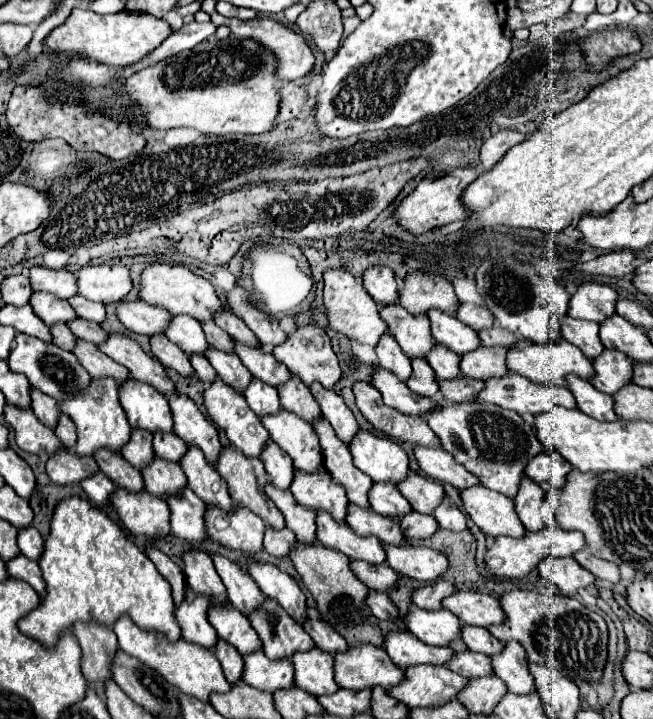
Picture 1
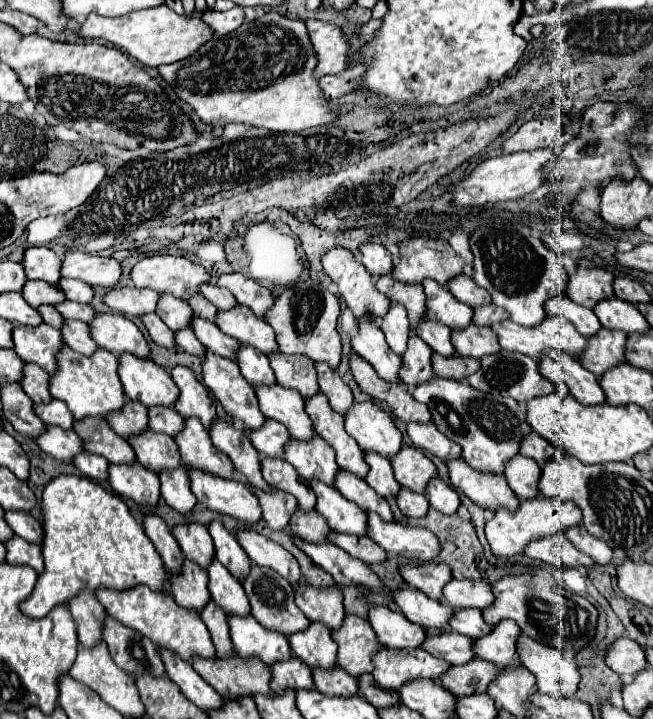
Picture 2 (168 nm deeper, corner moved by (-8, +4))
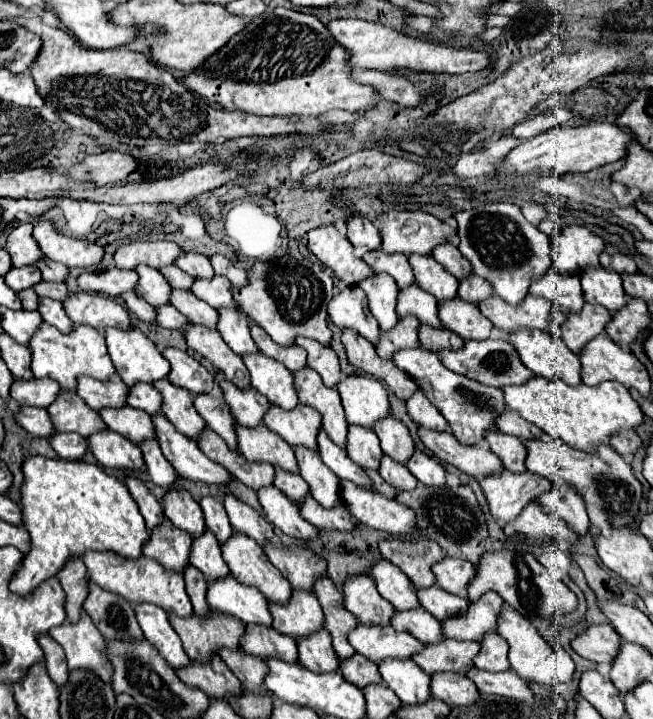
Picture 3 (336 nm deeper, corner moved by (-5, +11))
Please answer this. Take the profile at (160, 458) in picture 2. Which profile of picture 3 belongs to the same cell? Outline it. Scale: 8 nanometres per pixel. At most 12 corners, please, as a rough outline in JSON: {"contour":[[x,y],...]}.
{"contour":[[103,409],[111,431],[135,445],[157,439],[151,417],[141,409]]}

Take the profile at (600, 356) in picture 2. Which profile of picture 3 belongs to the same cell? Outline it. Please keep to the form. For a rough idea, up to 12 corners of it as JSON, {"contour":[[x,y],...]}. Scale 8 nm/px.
{"contour":[[585,303],[579,313],[563,309],[565,323],[551,333],[577,355],[591,339],[603,335],[611,313]]}

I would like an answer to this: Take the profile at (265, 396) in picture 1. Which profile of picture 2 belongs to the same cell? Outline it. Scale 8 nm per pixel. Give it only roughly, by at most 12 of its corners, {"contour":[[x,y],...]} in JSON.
{"contour":[[240,344],[236,362],[250,384],[276,382],[260,350]]}

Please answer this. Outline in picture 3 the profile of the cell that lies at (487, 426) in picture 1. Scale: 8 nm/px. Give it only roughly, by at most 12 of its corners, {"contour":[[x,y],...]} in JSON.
{"contour":[[423,347],[393,363],[423,389],[461,445],[507,411],[503,391],[449,371]]}

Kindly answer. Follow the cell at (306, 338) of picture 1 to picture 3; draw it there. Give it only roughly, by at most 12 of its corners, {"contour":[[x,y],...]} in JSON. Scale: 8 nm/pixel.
{"contour":[[313,259],[255,263],[233,287],[279,345],[325,347],[333,279]]}

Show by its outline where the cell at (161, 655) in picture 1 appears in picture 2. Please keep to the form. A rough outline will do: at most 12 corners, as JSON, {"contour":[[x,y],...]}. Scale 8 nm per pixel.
{"contour":[[140,584],[100,588],[112,618],[184,660],[216,656],[196,610]]}

